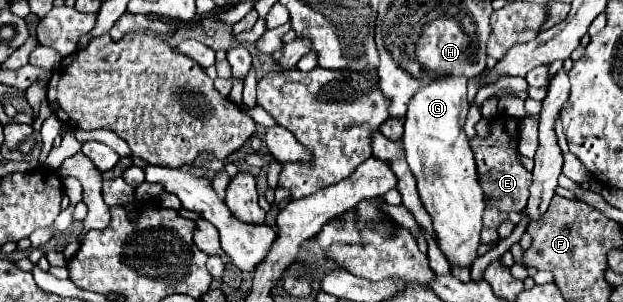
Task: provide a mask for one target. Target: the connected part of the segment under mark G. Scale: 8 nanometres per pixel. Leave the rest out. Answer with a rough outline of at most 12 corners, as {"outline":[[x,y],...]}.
{"outline":[[467,79],[419,89],[403,147],[437,247],[473,265],[483,189]]}

